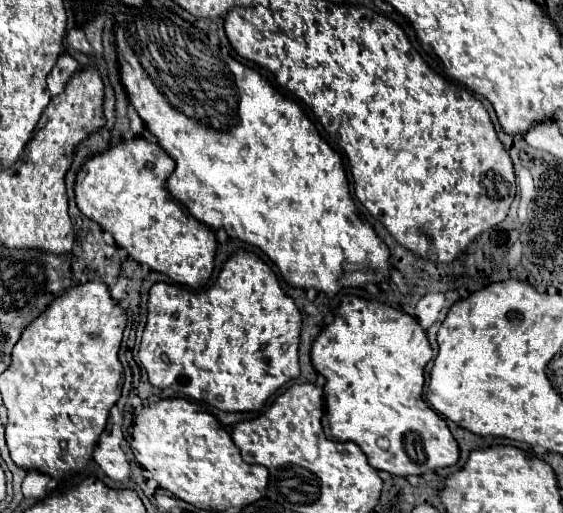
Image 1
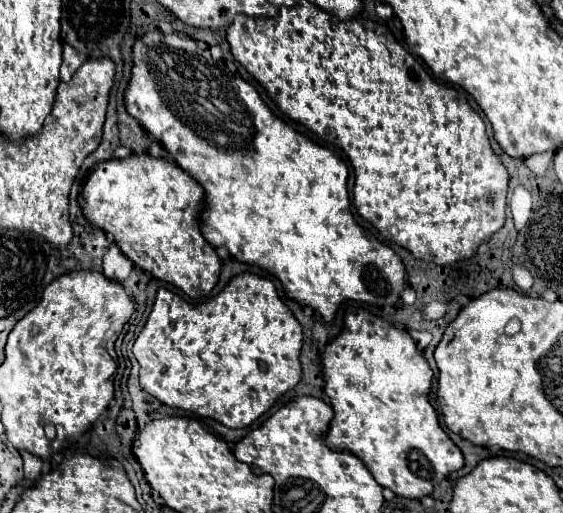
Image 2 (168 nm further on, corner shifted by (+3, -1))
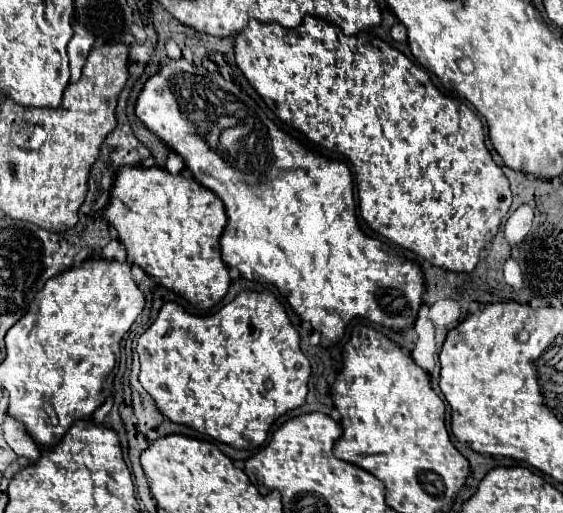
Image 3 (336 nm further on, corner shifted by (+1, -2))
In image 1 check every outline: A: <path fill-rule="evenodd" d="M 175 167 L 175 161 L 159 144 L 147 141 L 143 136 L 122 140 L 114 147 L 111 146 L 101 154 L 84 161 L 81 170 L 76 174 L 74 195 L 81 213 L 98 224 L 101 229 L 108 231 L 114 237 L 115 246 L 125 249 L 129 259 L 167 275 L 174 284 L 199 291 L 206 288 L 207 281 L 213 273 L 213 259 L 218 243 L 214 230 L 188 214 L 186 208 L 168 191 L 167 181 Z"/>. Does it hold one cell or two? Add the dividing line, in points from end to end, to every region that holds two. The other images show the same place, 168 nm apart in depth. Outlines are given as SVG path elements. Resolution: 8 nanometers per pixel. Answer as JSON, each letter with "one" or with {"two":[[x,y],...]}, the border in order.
{"A":"one"}

